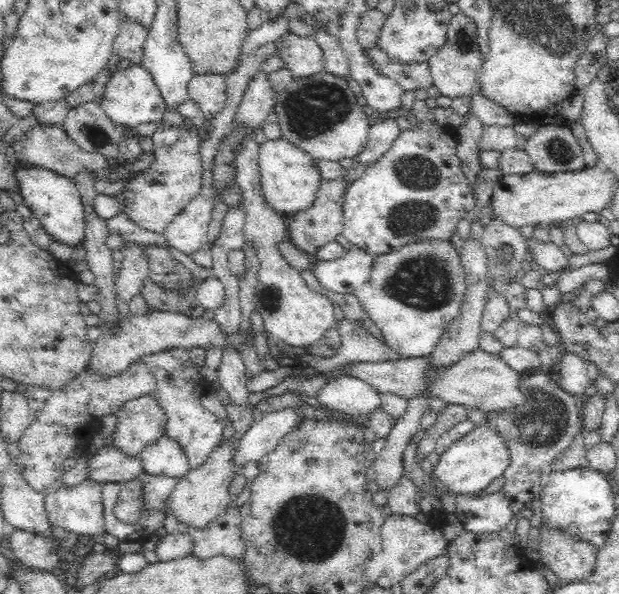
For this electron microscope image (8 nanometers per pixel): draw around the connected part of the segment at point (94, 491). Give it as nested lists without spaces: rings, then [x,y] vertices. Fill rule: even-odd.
[[[88,478],[79,484],[43,495],[45,511],[48,513],[51,524],[58,529],[68,531],[84,537],[102,535],[105,531],[103,519],[103,502],[99,483]]]

